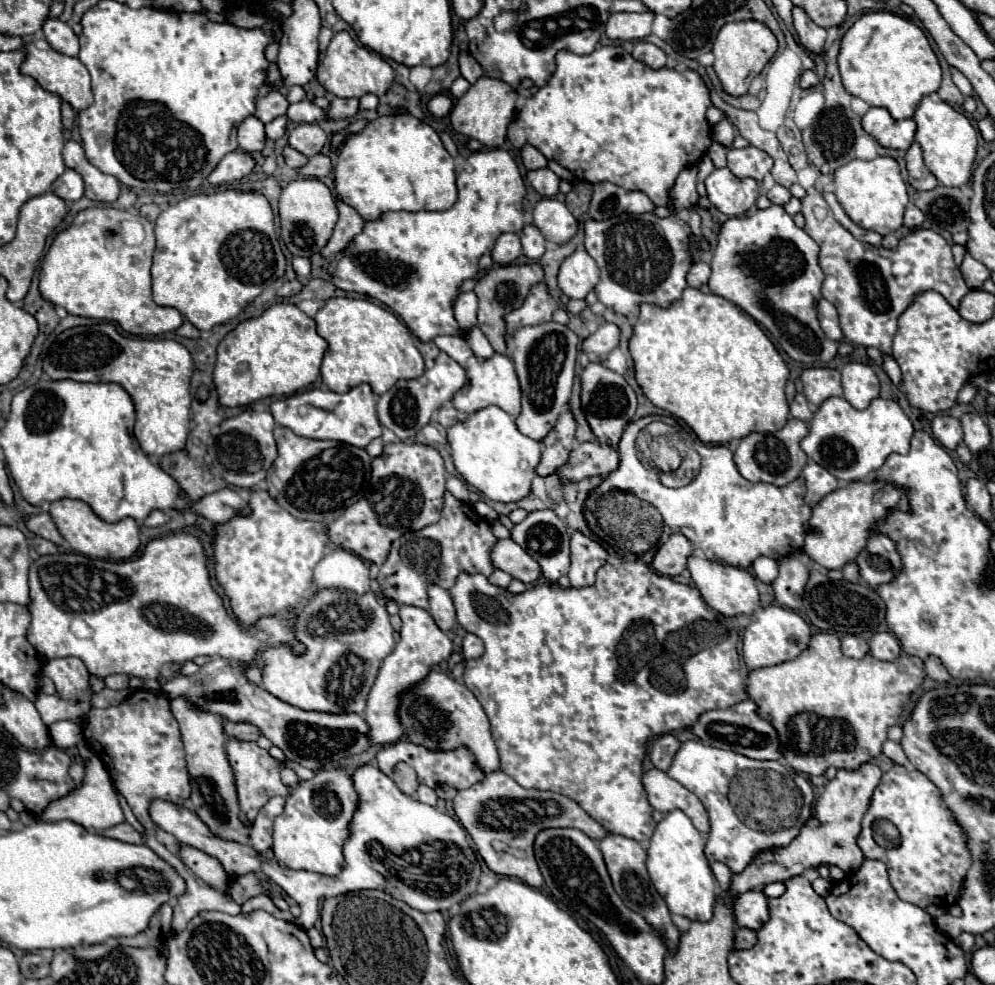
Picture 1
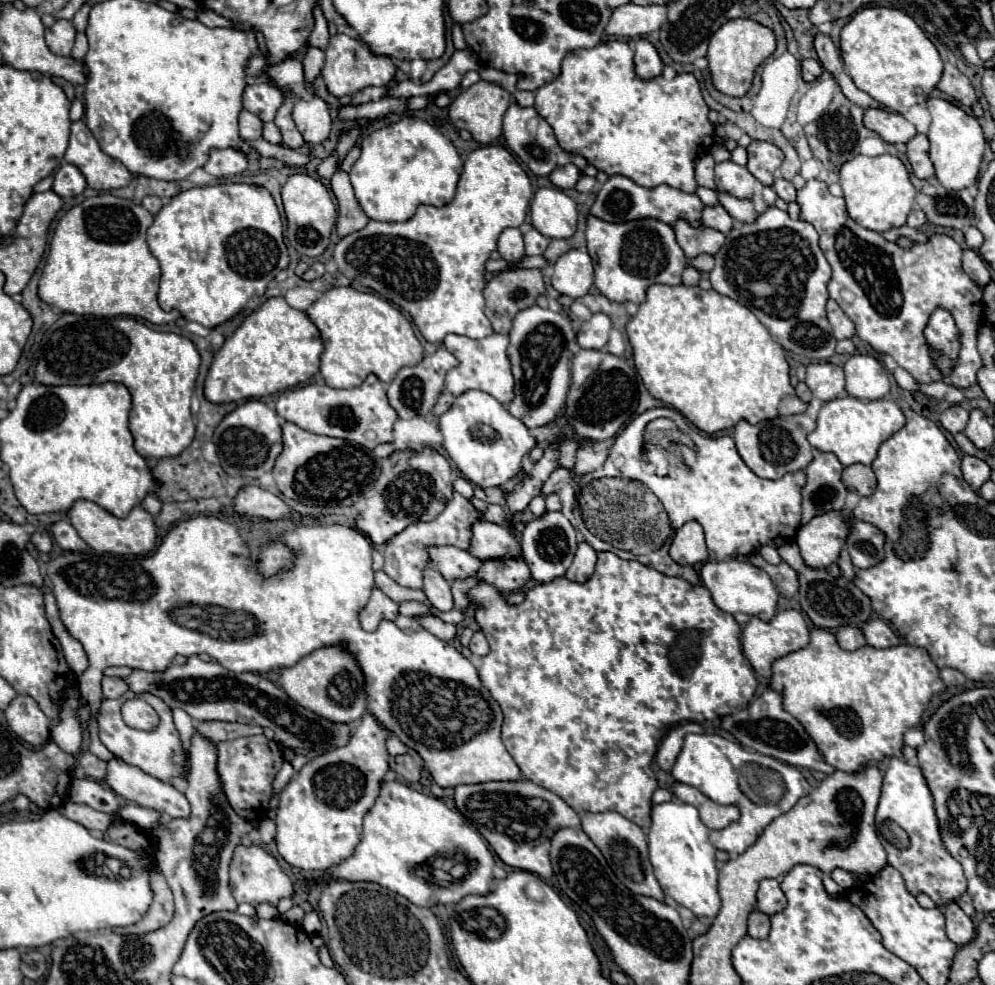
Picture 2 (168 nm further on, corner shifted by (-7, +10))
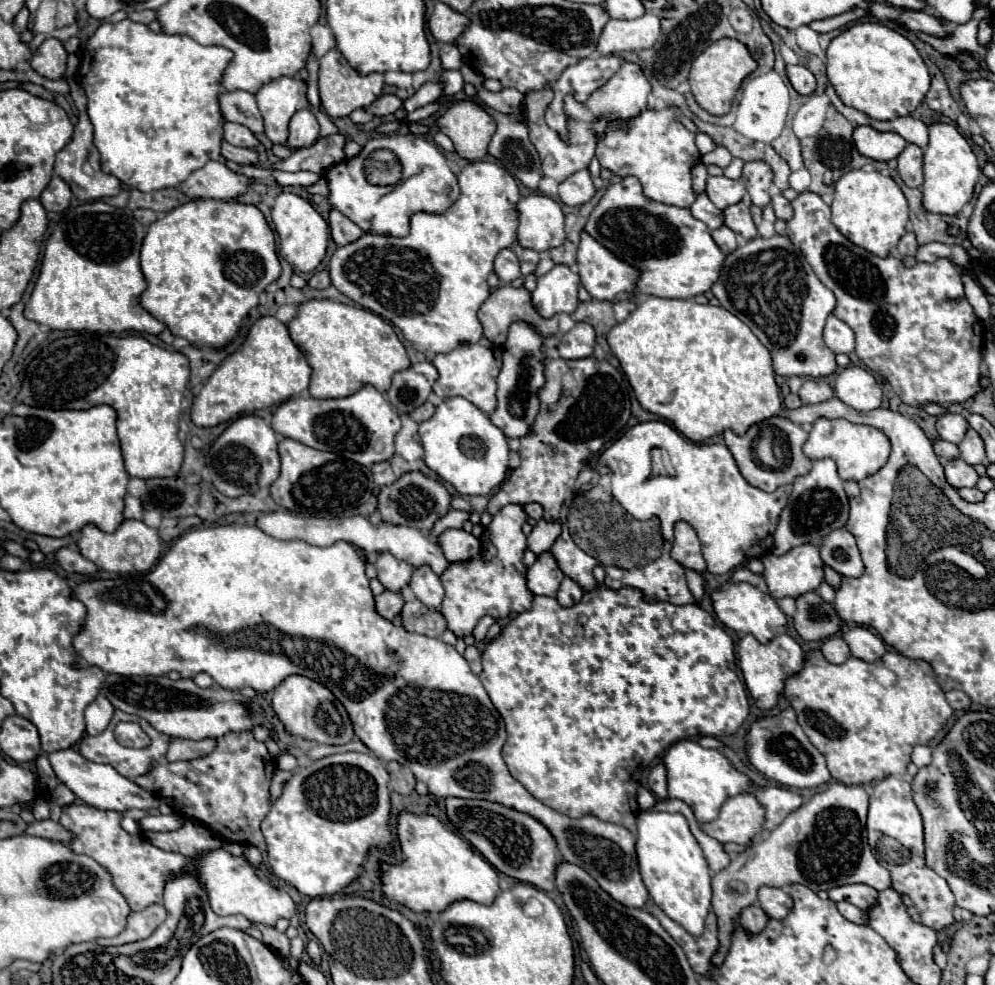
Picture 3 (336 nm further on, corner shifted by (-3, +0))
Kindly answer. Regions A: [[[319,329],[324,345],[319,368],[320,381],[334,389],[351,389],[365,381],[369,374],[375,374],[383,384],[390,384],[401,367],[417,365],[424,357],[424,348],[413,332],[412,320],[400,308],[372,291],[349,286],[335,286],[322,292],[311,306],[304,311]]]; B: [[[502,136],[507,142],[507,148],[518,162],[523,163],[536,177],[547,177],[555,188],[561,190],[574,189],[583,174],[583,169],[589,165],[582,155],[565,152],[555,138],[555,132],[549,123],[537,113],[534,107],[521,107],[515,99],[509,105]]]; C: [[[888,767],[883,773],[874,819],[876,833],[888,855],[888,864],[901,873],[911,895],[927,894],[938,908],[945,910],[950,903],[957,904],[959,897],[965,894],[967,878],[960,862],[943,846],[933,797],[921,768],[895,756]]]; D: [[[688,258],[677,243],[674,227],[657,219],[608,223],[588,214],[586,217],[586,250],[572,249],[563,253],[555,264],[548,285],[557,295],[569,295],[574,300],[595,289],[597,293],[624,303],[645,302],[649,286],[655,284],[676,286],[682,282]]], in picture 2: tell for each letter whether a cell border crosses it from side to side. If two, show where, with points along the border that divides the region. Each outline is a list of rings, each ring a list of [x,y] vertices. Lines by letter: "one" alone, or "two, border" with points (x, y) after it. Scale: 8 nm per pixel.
A: one
B: two, border (581, 169), (572, 162), (567, 162), (563, 166), (555, 168), (547, 175)
C: one
D: two, border (586, 249), (592, 263), (593, 288)

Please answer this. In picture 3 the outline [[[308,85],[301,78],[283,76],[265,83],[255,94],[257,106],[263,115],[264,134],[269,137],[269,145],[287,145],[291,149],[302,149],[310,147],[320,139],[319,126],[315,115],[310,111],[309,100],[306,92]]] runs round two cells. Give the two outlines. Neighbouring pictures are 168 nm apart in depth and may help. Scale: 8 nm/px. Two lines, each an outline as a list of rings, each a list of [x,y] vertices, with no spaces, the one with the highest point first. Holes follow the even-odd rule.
[[[283,76],[273,79],[269,83],[265,83],[255,94],[257,106],[263,115],[264,134],[263,137],[269,137],[269,145],[285,145],[289,137],[289,120],[297,111],[303,108],[311,108],[309,100],[307,100],[306,92],[308,85],[301,78],[293,76]]]
[[[310,108],[297,111],[289,120],[287,147],[295,150],[302,149],[310,147],[317,139],[320,139],[320,124],[317,121]]]

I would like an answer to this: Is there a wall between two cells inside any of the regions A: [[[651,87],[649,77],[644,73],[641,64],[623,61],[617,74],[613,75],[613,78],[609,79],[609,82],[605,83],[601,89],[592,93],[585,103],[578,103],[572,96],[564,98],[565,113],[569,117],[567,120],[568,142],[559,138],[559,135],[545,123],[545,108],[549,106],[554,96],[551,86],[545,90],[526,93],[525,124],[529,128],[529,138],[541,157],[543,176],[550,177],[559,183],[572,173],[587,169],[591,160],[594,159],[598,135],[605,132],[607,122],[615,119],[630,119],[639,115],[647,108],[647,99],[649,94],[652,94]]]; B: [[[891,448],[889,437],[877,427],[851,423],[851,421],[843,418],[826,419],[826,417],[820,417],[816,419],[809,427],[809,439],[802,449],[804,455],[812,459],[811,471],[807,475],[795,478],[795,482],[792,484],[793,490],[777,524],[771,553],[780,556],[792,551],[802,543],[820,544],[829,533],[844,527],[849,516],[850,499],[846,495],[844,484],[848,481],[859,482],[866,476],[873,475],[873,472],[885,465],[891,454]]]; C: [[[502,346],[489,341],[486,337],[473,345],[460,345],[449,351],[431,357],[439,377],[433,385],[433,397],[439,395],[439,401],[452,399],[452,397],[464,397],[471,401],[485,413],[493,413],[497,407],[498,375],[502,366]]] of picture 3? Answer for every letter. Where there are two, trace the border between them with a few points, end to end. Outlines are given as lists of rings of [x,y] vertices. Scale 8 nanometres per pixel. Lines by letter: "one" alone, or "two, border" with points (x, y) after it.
A: one
B: two, border (812, 461), (823, 457), (830, 458), (835, 463), (837, 474), (845, 482)
C: one

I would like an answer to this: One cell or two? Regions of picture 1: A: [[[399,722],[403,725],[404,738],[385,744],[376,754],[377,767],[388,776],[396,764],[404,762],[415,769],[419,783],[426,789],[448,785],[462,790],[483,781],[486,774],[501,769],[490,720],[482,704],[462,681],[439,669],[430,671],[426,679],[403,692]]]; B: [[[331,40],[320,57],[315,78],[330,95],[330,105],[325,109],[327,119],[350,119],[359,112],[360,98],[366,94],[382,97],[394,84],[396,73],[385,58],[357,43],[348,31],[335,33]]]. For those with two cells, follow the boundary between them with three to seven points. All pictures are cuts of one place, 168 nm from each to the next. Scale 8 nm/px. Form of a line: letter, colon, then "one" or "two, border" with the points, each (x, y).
A: two, border (404, 737), (430, 749), (455, 749), (465, 745), (486, 773)
B: two, border (330, 97), (334, 95), (359, 99)

